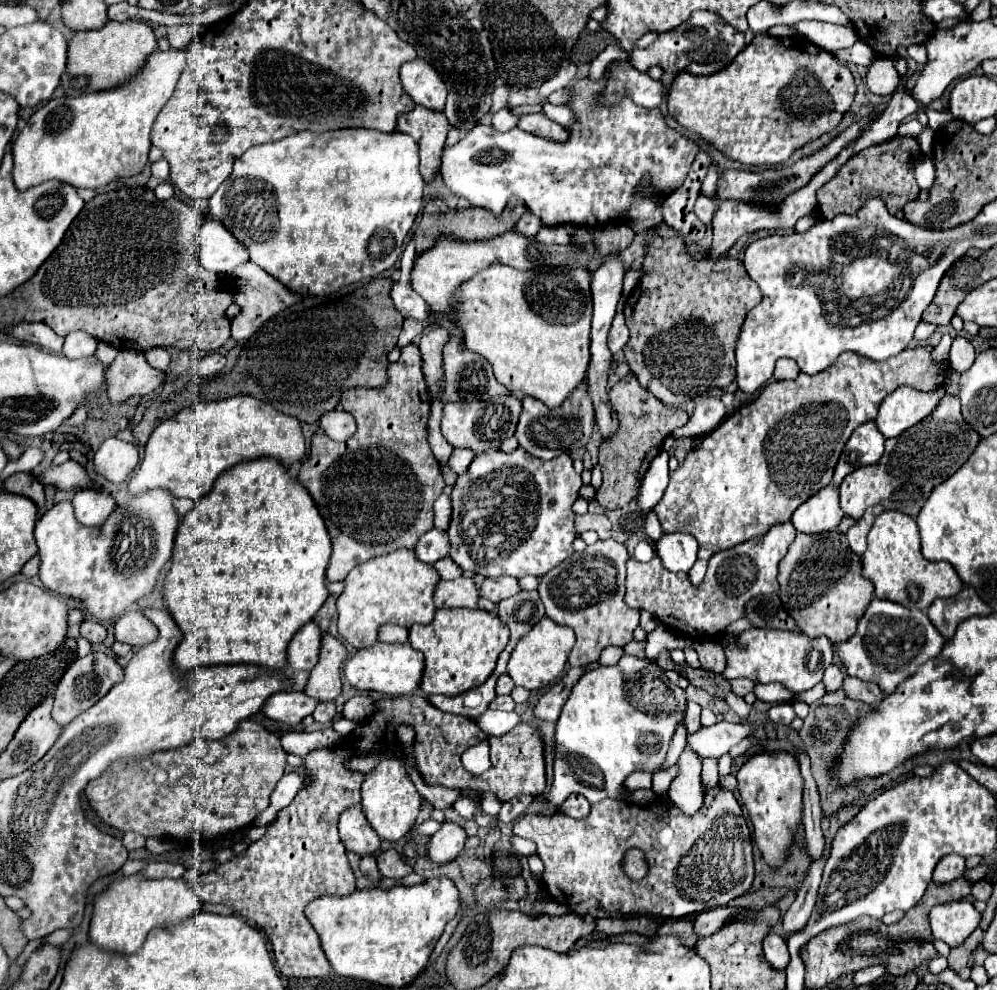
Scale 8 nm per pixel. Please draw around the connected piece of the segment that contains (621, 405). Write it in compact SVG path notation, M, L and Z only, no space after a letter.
M635 376L621 378L609 392L609 402L619 418L619 430L613 438L607 438L599 446L599 464L603 470L603 482L597 488L595 500L605 510L617 508L617 504L633 502L639 498L641 480L651 460L661 452L663 440L679 426L687 422L687 412L669 408L657 400L647 388L643 388Z

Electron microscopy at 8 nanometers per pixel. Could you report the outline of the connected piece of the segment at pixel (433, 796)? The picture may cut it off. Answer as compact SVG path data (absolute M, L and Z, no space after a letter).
M409 770L411 774L411 780L415 784L415 788L419 790L421 798L425 798L427 802L431 802L435 808L449 808L453 806L453 802L459 798L459 790L453 790L453 788L445 788L445 786L429 786L423 782L423 778L417 774L417 770Z

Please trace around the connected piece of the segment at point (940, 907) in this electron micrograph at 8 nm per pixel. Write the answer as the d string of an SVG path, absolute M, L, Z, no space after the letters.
M967 900L937 904L937 906L933 906L933 910L931 910L931 914L929 914L933 938L943 940L947 946L959 946L959 944L979 926L979 920L981 920L981 914L979 914L979 912L973 908L973 904L967 902Z

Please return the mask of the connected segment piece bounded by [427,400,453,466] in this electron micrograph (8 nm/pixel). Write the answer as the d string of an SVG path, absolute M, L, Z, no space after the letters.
M439 400L431 404L431 416L429 416L427 432L429 432L429 446L431 446L435 459L442 466L449 462L449 458L453 452L453 446L449 446L445 442L445 438L441 436L441 430L439 430L439 424L441 424L441 408L443 408L443 402L439 402Z

